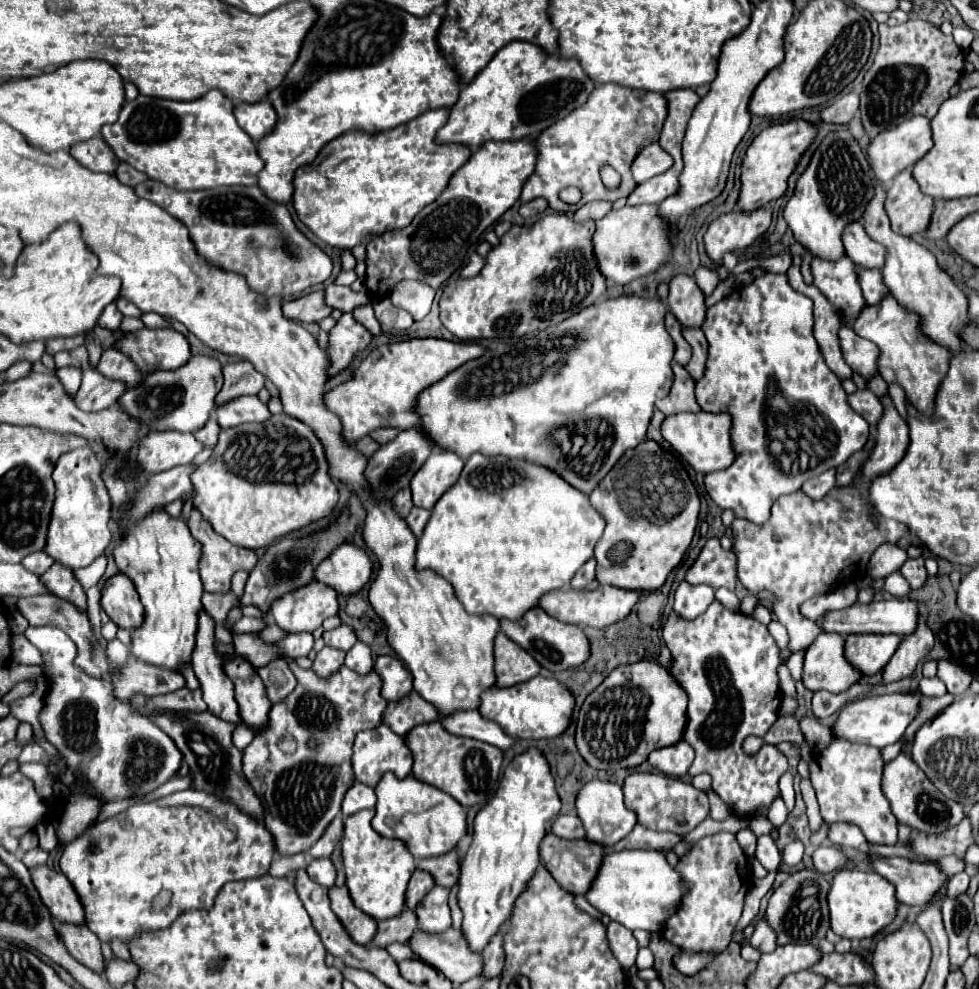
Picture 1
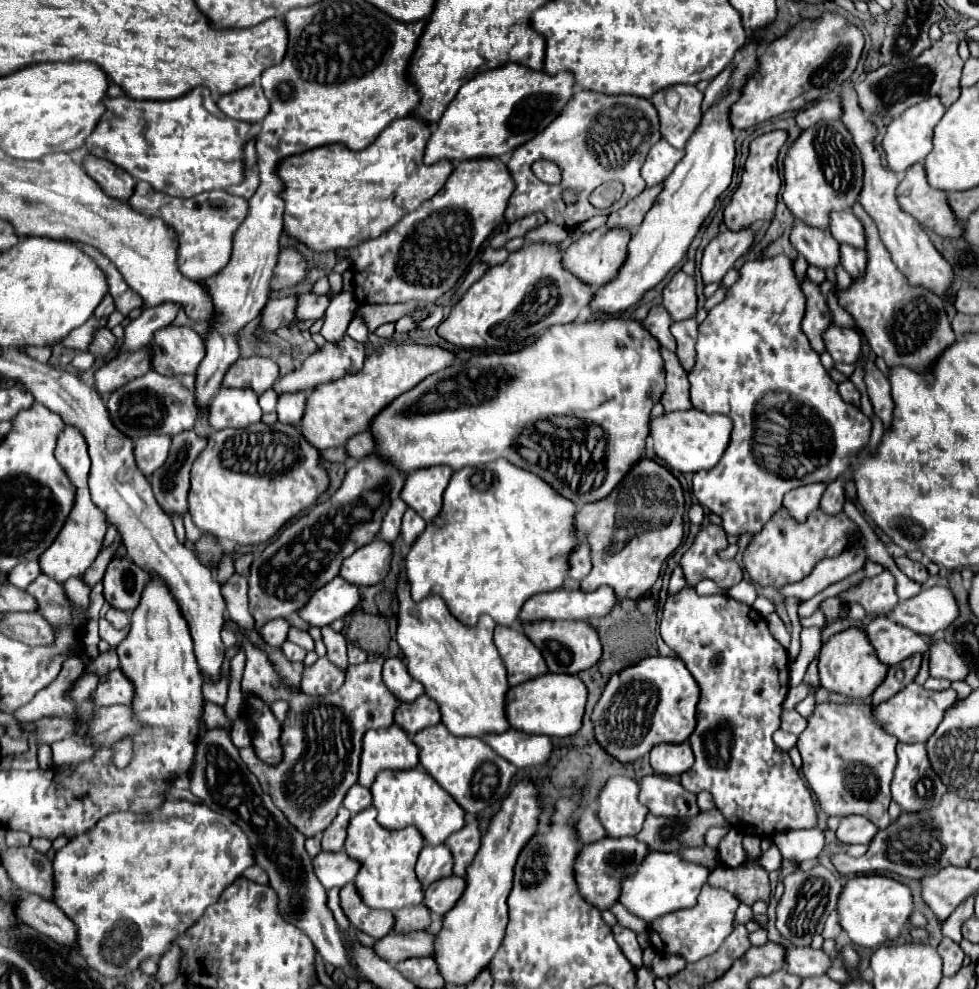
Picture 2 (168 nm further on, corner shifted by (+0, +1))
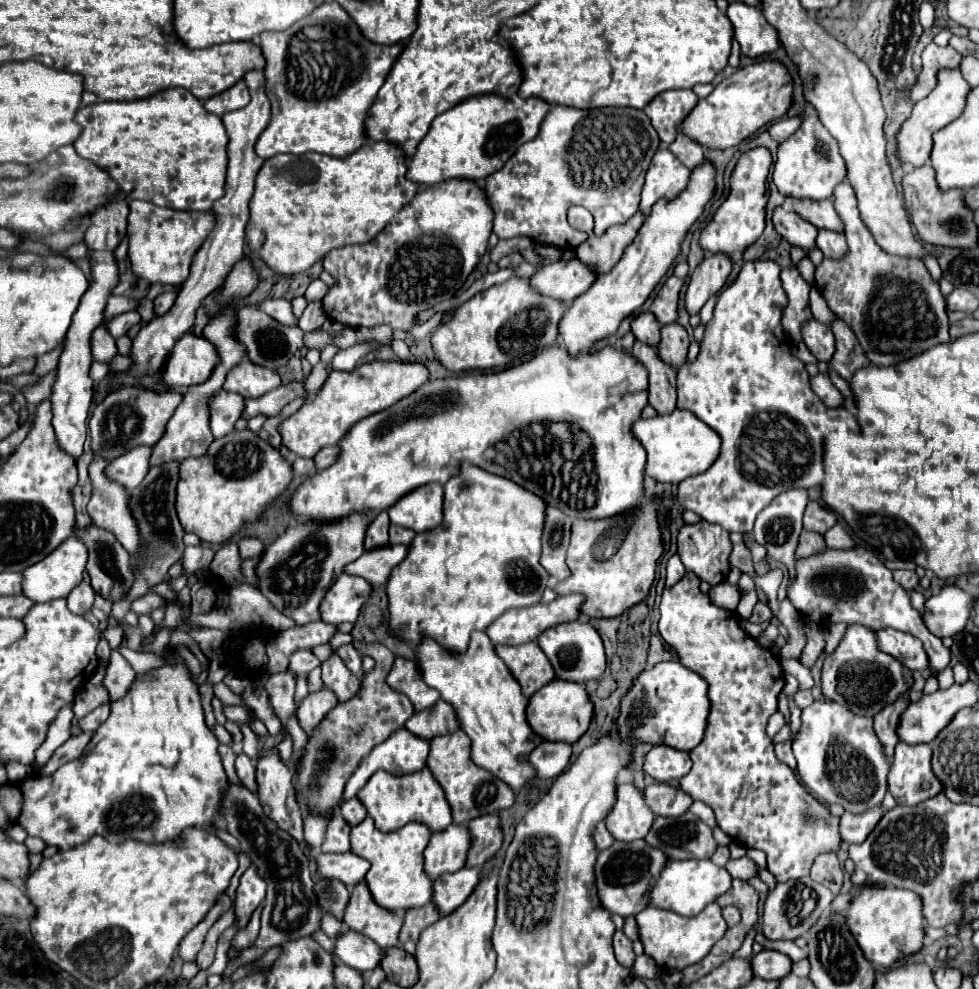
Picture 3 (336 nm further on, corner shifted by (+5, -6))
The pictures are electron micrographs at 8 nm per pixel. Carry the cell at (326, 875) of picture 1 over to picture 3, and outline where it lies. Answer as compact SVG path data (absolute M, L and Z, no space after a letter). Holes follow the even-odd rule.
M352 851L348 853L318 853L316 855L316 875L324 875L324 879L340 879L348 883L348 889L354 889L368 873L370 863Z

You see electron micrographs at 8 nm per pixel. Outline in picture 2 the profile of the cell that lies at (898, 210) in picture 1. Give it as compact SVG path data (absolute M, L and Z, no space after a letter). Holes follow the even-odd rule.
M913 164L905 172L897 188L897 202L901 210L913 216L923 228L939 236L961 236L963 226L957 224L945 194L927 184L923 164Z

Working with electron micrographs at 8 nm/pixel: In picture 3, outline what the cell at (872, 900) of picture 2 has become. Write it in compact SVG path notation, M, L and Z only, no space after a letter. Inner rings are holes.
M864 887L846 911L848 927L856 937L864 955L884 969L890 969L898 959L916 955L924 949L924 915L922 899L908 889L894 887Z

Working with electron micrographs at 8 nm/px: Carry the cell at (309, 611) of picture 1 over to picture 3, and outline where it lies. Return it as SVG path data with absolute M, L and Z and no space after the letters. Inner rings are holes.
M348 573L340 575L340 579L336 579L328 595L322 599L320 605L322 621L334 625L344 621L354 623L360 615L362 605L370 599L370 593L372 593L372 585L366 579Z

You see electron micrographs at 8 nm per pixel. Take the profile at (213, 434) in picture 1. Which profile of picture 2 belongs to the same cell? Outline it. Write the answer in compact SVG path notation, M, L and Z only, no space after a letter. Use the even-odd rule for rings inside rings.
M193 430L173 436L173 448L169 460L151 476L151 486L157 502L165 514L185 514L187 512L187 492L189 492L189 472L193 462L199 458L207 446L205 436L197 436Z

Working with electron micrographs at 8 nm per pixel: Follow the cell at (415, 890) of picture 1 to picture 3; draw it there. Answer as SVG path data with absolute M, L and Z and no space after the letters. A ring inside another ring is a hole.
M450 825L444 831L432 833L432 839L424 851L426 873L436 879L442 873L458 871L466 865L466 855L472 845L468 825Z

